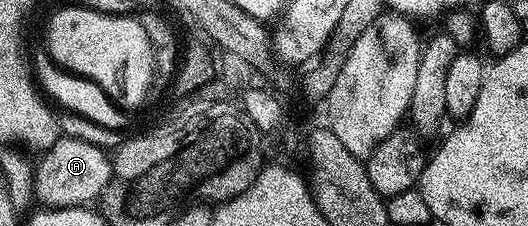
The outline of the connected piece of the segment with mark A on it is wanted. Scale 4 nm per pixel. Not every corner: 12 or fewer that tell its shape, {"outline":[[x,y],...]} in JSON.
{"outline":[[83,138],[42,151],[34,197],[56,210],[94,203],[112,159]]}

